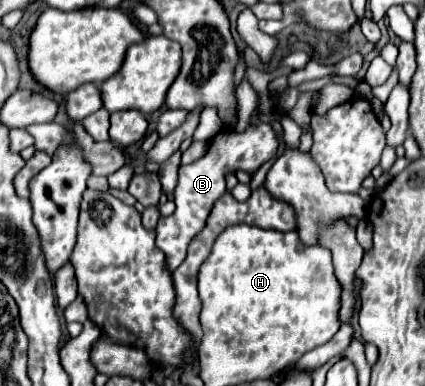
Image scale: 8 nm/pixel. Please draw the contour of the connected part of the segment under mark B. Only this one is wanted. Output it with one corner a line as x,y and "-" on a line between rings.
254,111
248,127
242,133
236,133
232,127
224,127
208,141
206,155
192,161
190,165
180,167
180,179
174,191
176,211
170,217
162,217
156,227
158,231
156,245
166,253
170,271
174,271
184,261
188,243
198,231
202,231
212,205
226,193
226,175
238,169
254,175
266,161
270,161
278,153
278,145
280,145
280,139
274,127
270,123
262,123
258,119
258,111

